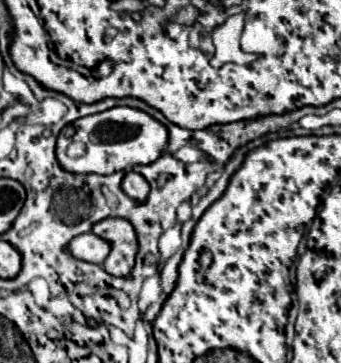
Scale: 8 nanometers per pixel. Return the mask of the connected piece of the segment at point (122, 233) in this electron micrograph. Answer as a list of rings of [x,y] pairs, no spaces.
[[[106,218],[94,224],[92,232],[112,244],[112,250],[104,260],[104,270],[112,276],[128,276],[138,252],[138,240],[130,222],[124,218]]]

